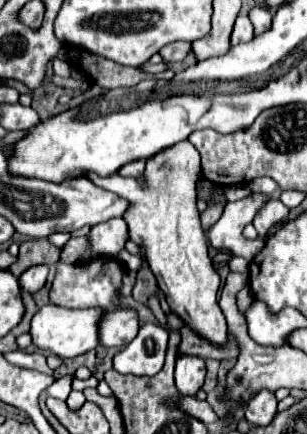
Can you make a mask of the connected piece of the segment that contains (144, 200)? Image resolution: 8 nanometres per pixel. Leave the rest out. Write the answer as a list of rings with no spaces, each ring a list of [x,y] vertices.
[[[181,141],[157,153],[153,159],[147,159],[143,183],[133,177],[121,177],[119,173],[99,177],[87,171],[85,177],[97,183],[101,189],[113,191],[129,201],[129,211],[123,215],[129,227],[129,237],[137,245],[145,245],[149,267],[157,277],[159,289],[163,291],[173,313],[209,343],[217,347],[225,345],[227,323],[217,303],[221,277],[207,253],[207,237],[201,229],[197,211],[195,185],[201,179],[201,161],[197,149],[189,141]]]

